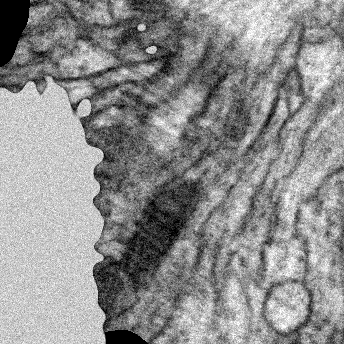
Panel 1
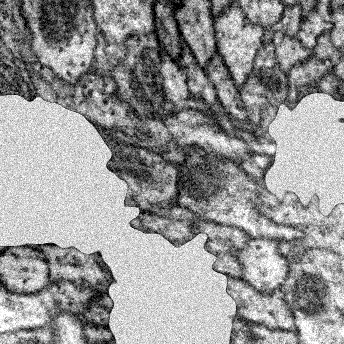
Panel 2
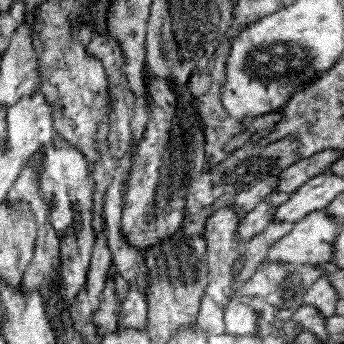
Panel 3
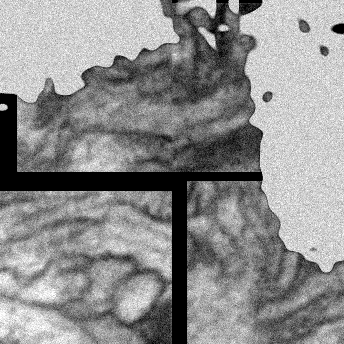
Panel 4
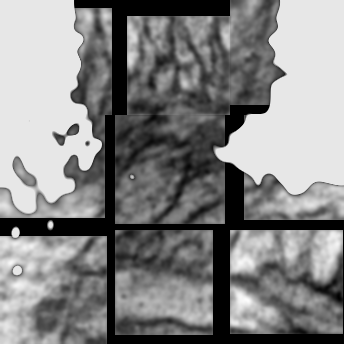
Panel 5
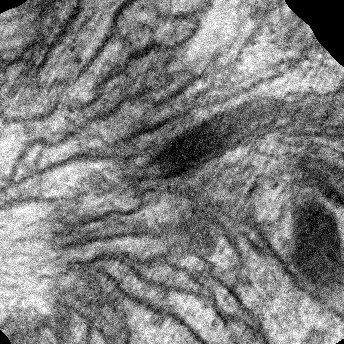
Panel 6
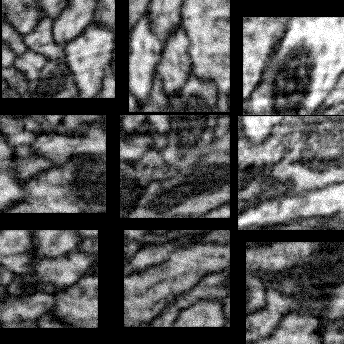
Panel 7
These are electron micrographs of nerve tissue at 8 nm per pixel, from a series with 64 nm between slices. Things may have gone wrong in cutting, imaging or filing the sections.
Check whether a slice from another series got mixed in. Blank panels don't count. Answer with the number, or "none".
none

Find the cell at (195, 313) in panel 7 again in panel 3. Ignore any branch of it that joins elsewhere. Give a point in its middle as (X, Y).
(7, 243)

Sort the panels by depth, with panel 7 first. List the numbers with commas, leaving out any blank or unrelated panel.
7, 3, 2, 1, 6, 4, 5

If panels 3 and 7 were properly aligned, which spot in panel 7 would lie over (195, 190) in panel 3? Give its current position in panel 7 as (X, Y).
(184, 163)

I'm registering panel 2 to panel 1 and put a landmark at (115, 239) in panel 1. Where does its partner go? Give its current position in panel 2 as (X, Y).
(56, 95)

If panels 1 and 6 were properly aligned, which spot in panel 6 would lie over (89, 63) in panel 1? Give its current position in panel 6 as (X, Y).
(143, 320)

